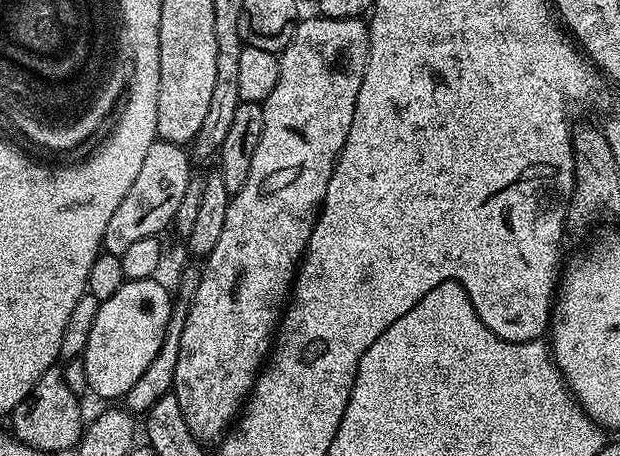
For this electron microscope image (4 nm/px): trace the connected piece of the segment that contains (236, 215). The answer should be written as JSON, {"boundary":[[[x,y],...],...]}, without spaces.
{"boundary":[[[316,16],[298,21],[292,40],[280,51],[281,67],[279,68],[279,81],[271,96],[263,104],[263,132],[259,136],[259,144],[255,148],[255,156],[251,156],[251,172],[247,172],[247,184],[239,188],[237,194],[229,199],[227,208],[227,221],[223,223],[223,232],[215,243],[215,248],[204,259],[205,271],[200,271],[197,280],[197,290],[187,306],[187,320],[183,324],[183,336],[179,336],[179,360],[175,364],[175,380],[172,394],[179,400],[179,408],[183,408],[183,416],[191,428],[191,432],[198,440],[205,438],[220,439],[230,429],[231,423],[238,417],[243,403],[248,399],[258,373],[270,353],[283,318],[283,311],[287,299],[293,289],[293,279],[297,277],[297,267],[300,266],[305,252],[305,245],[317,223],[317,216],[321,213],[321,203],[325,200],[327,184],[331,180],[331,172],[341,154],[343,144],[347,140],[347,132],[351,132],[351,120],[355,120],[355,104],[359,100],[359,84],[363,84],[363,72],[369,55],[369,27],[360,17],[356,18],[326,18]]]}

